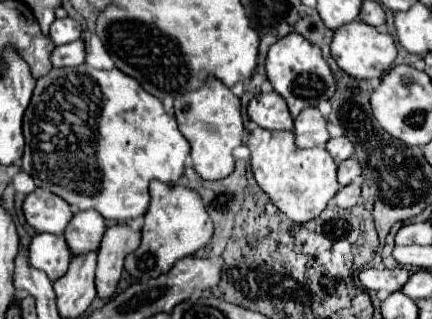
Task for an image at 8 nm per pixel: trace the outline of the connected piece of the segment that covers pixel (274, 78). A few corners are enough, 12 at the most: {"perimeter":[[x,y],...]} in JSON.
{"perimeter":[[296,32],[264,66],[292,118],[336,92],[320,48]]}

